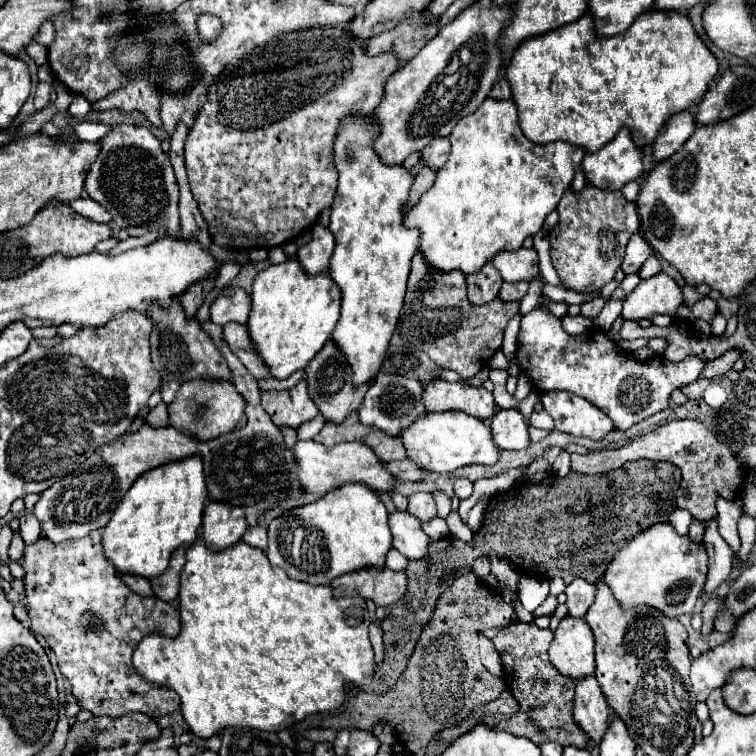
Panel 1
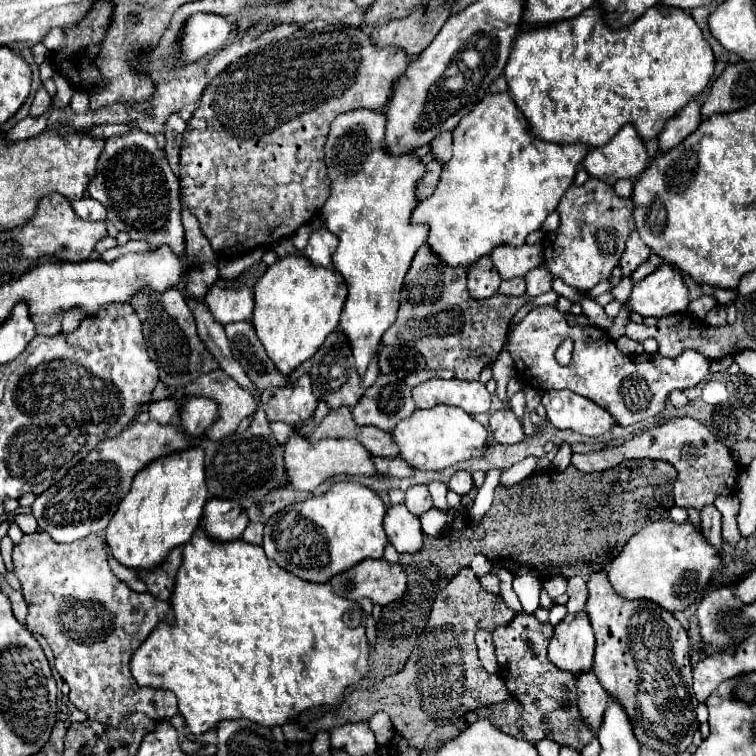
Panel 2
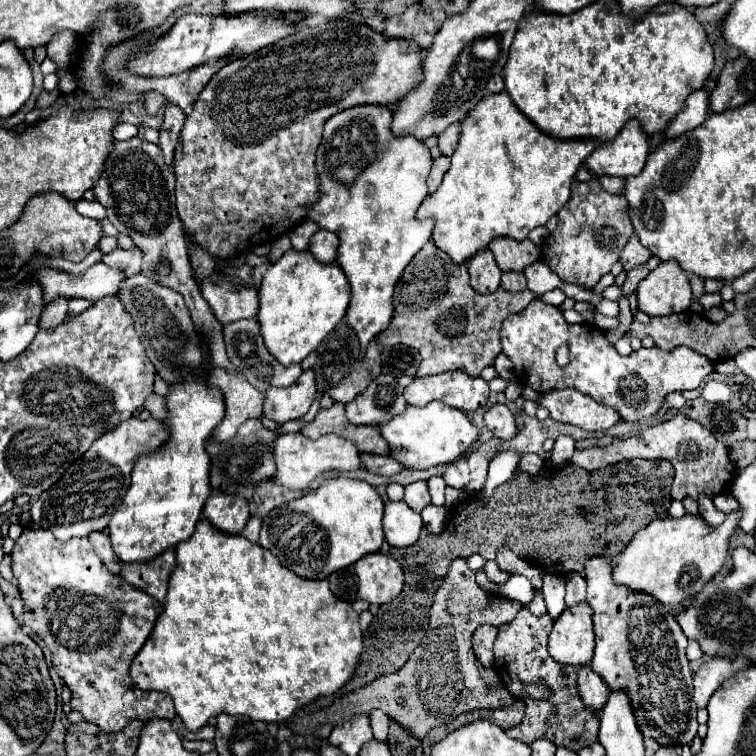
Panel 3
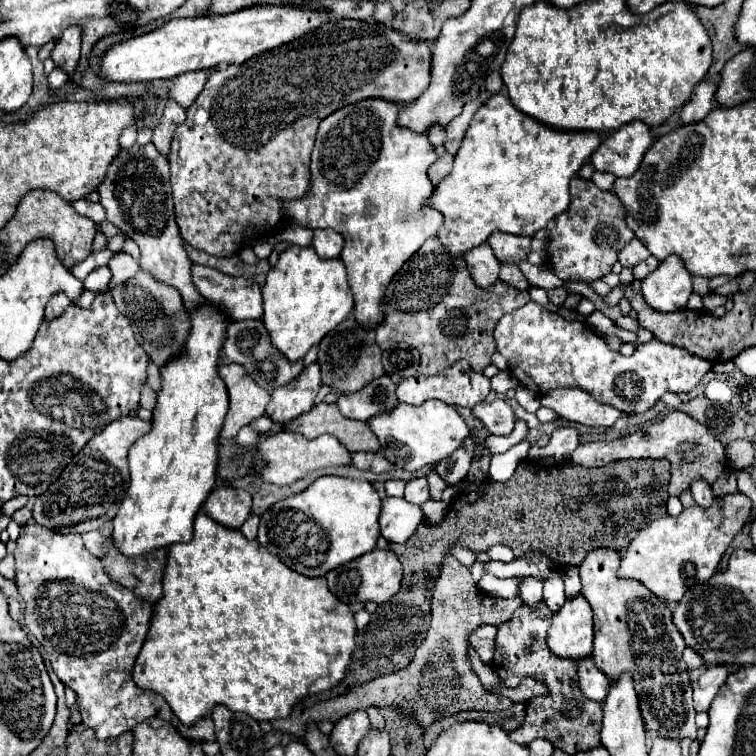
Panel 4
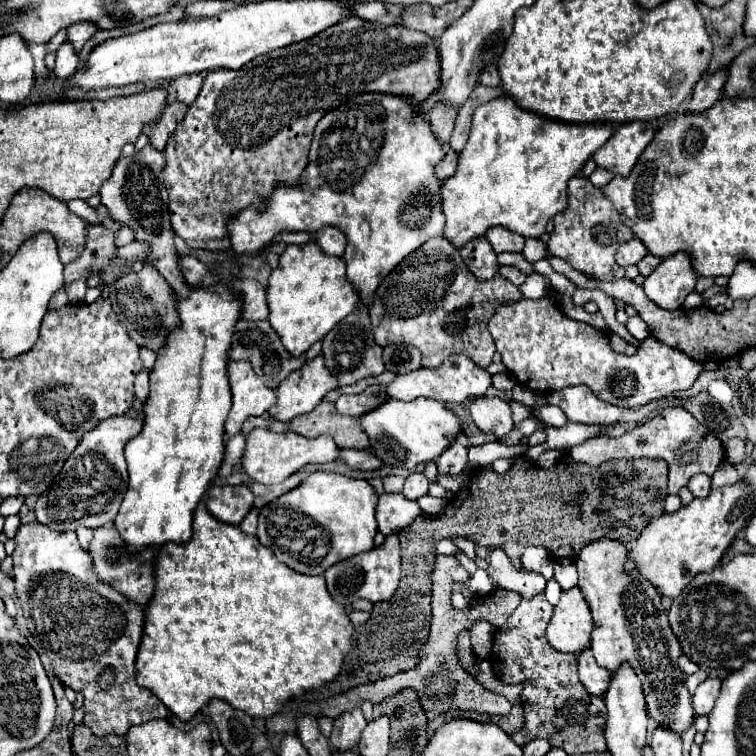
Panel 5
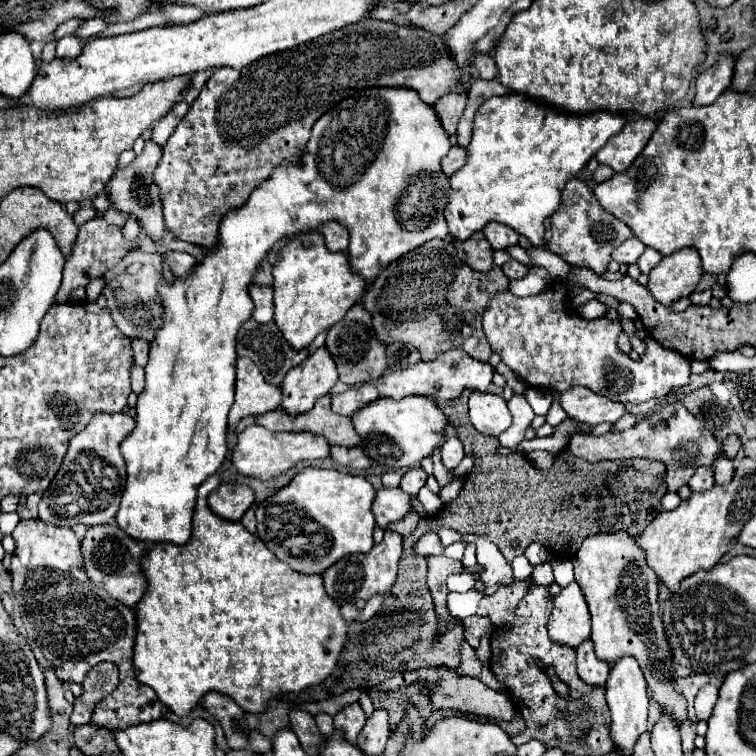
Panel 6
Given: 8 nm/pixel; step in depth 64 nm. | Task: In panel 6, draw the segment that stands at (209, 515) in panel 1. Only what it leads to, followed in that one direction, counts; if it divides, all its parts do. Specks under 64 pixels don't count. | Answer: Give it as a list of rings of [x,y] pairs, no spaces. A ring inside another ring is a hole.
[[[220,486],[208,496],[208,506],[210,510],[226,520],[240,520],[244,512],[254,504],[254,492],[250,486]]]

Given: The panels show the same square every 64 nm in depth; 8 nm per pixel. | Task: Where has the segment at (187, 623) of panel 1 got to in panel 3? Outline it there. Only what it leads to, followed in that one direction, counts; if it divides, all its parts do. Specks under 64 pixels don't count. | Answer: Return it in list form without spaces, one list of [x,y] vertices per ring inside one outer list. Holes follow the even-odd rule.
[[[202,518],[196,524],[196,532],[192,534],[192,538],[188,542],[182,542],[180,546],[176,546],[176,570],[172,570],[170,580],[168,580],[168,594],[166,594],[162,612],[160,612],[146,644],[136,654],[136,658],[130,666],[130,676],[140,690],[166,692],[174,700],[176,714],[182,718],[184,726],[194,732],[194,730],[202,728],[204,724],[208,724],[210,718],[216,718],[220,712],[244,714],[244,716],[250,716],[252,720],[260,720],[260,722],[282,722],[282,720],[290,718],[296,712],[296,708],[312,702],[314,698],[330,696],[330,694],[338,692],[354,674],[360,654],[362,654],[362,632],[360,632],[360,624],[358,624],[358,612],[354,612],[354,608],[348,602],[338,600],[330,592],[328,580],[312,582],[308,578],[300,578],[300,576],[292,574],[288,568],[280,566],[276,556],[268,554],[262,546],[246,540],[240,534],[220,534],[220,530],[216,530],[214,526],[210,526],[208,520]]]

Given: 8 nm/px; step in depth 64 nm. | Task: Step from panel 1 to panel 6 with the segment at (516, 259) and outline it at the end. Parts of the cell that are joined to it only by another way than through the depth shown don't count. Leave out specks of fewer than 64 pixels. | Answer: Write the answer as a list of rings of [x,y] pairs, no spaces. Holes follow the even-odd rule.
[[[490,222],[482,234],[486,236],[486,240],[490,242],[490,246],[494,250],[504,250],[506,246],[514,246],[518,244],[518,234],[516,230],[512,230],[510,226],[500,226],[498,222]]]

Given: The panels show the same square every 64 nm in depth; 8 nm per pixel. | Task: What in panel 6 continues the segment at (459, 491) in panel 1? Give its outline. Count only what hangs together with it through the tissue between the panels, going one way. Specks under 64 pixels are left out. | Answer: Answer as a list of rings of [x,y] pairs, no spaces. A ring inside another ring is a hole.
[[[456,436],[446,438],[444,444],[442,444],[442,448],[440,448],[440,454],[442,454],[442,464],[448,470],[452,470],[464,458],[464,446],[462,446],[462,442]]]

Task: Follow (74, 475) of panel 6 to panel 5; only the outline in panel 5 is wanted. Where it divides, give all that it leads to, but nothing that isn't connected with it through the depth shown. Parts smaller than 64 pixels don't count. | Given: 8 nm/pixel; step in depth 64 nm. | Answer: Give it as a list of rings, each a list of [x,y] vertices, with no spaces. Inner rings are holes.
[[[116,416],[100,420],[96,428],[82,436],[80,444],[68,456],[52,486],[40,494],[36,502],[36,520],[58,530],[74,530],[76,526],[98,528],[114,522],[128,486],[124,444],[138,432],[140,418]]]

